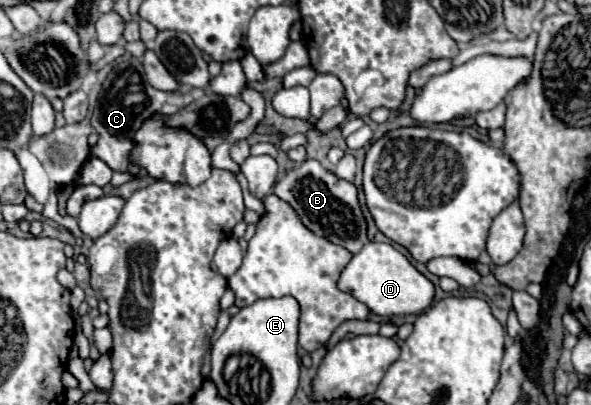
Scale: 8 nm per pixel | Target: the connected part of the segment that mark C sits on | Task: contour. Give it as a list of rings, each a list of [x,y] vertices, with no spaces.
[[[128,57],[118,61],[110,75],[106,77],[100,97],[98,97],[98,107],[92,113],[92,127],[98,133],[98,143],[92,147],[92,155],[106,161],[114,171],[130,171],[138,175],[140,179],[146,175],[146,169],[130,161],[130,151],[134,147],[134,133],[142,127],[142,123],[154,115],[170,117],[178,113],[182,107],[186,107],[192,101],[186,89],[176,89],[176,91],[160,91],[154,89],[148,81],[146,75],[142,73],[142,63],[134,63]]]

